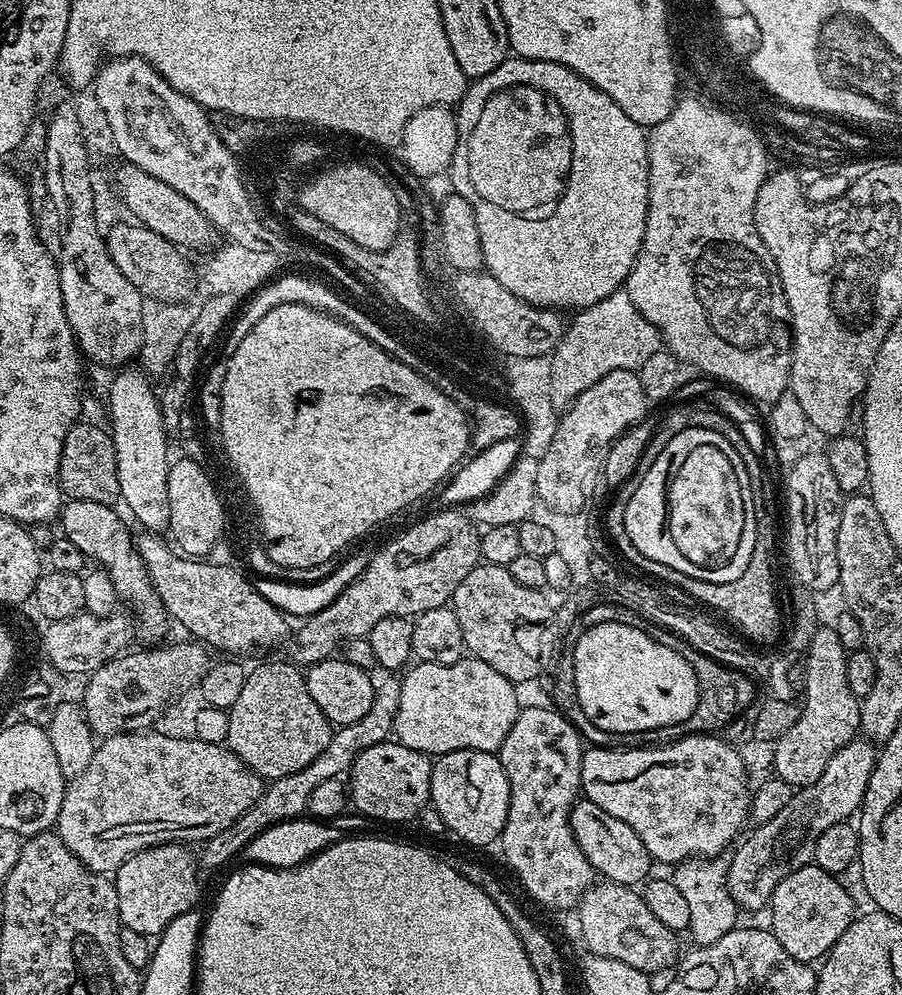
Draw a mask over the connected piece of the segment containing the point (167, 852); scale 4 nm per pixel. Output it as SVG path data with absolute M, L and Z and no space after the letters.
M180 842L155 844L152 848L134 854L116 869L114 883L118 894L118 914L123 927L138 930L138 934L156 938L166 930L166 926L170 926L170 922L174 922L174 918L178 918L178 914L186 914L199 905L196 904L200 900L200 876L196 873L198 860L195 855L191 856L184 848L187 847Z

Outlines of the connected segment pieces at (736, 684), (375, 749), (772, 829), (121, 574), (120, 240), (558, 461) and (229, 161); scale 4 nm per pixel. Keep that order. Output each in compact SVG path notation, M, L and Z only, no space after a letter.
M657 627L654 635L657 640L662 642L662 646L670 646L670 650L678 650L678 654L682 654L682 658L686 658L686 662L690 662L690 666L700 683L700 701L698 706L694 706L694 714L690 718L686 718L682 724L655 728L652 730L652 741L650 742L644 740L644 732L607 732L594 726L594 722L590 722L590 718L586 718L575 691L571 687L564 688L556 696L555 707L567 716L568 721L574 725L576 731L589 745L597 748L618 748L621 750L626 748L659 748L662 744L671 744L673 740L681 740L684 736L716 734L721 731L719 728L726 726L728 728L735 718L743 715L756 700L758 696L757 685L749 680L743 671L736 670L735 672L732 666L727 663L720 663L714 657L708 657L705 653L699 652L684 637L665 627Z
M392 738L362 750L352 764L352 771L346 776L351 807L369 821L385 820L388 824L415 821L432 799L430 778L433 763L433 757L410 750L410 746L402 746Z
M857 738L849 744L843 744L834 754L834 758L826 762L826 770L822 770L818 782L810 782L805 788L793 791L790 802L786 802L783 810L778 810L778 814L774 814L770 822L756 824L753 832L749 831L739 841L740 849L734 854L731 853L728 862L728 889L741 909L757 910L761 905L761 900L764 900L768 892L771 892L772 885L776 880L786 878L789 869L796 868L798 864L806 866L813 863L814 846L824 831L835 824L851 821L859 813L860 806L864 803L866 786L870 782L870 774L876 765L877 755L877 745L867 738Z
M68 500L60 509L58 528L66 540L74 542L74 546L82 550L84 557L95 562L99 567L105 568L110 574L110 582L114 582L117 597L123 602L125 600L132 607L135 639L137 641L140 639L141 645L156 646L165 639L163 636L168 632L170 617L168 611L162 606L150 582L146 566L138 554L134 532L124 525L123 518L116 511L113 505L102 502Z
M135 222L127 223L116 224L106 232L108 253L110 258L114 258L114 266L118 266L118 270L122 270L122 274L126 274L126 278L130 278L130 282L140 291L141 296L149 293L159 295L163 292L164 294L176 295L182 302L187 301L187 296L192 292L192 268L188 265L187 258L184 257L187 255L177 245L162 238L162 234L154 234L154 230L144 228Z
M630 368L614 370L598 382L594 382L590 390L582 390L582 394L578 394L576 401L565 409L557 422L556 427L560 432L556 435L555 444L552 444L552 451L548 452L547 460L544 460L543 466L535 465L534 492L539 503L545 504L552 512L579 513L588 498L591 499L594 496L596 480L590 478L592 471L595 473L602 469L608 448L628 427L649 415L648 407L650 407L650 401L642 390L640 377Z
M117 56L101 63L96 73L94 88L96 87L96 104L108 123L108 132L121 152L123 159L129 164L138 166L146 174L158 178L158 182L166 182L166 186L174 186L178 194L190 198L202 214L212 223L217 233L225 232L227 239L243 241L252 249L257 249L262 238L262 231L268 226L263 219L256 217L257 205L253 201L245 200L244 189L238 175L237 153L224 145L222 137L216 133L211 124L209 113L198 102L194 102L186 94L174 90L158 70L141 56Z

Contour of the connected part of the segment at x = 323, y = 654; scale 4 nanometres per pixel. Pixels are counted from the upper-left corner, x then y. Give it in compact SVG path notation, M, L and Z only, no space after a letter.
M441 510L433 516L425 518L421 524L405 530L401 536L396 536L376 557L369 559L360 577L350 582L348 586L325 609L318 610L312 616L305 616L295 625L290 639L287 641L287 659L297 666L311 666L335 657L344 641L359 636L367 637L382 618L391 616L406 616L415 618L426 610L443 608L449 603L458 590L458 582L470 574L480 559L480 532L477 525L463 511Z

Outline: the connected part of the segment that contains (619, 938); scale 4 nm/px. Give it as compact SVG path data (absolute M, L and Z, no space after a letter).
M596 882L591 888L587 888L578 905L580 936L591 955L618 958L618 962L626 962L626 966L634 966L634 970L655 974L667 964L677 963L678 936L670 930L670 926L665 926L658 922L658 918L654 918L643 895L632 892L635 891L623 884L611 882Z

